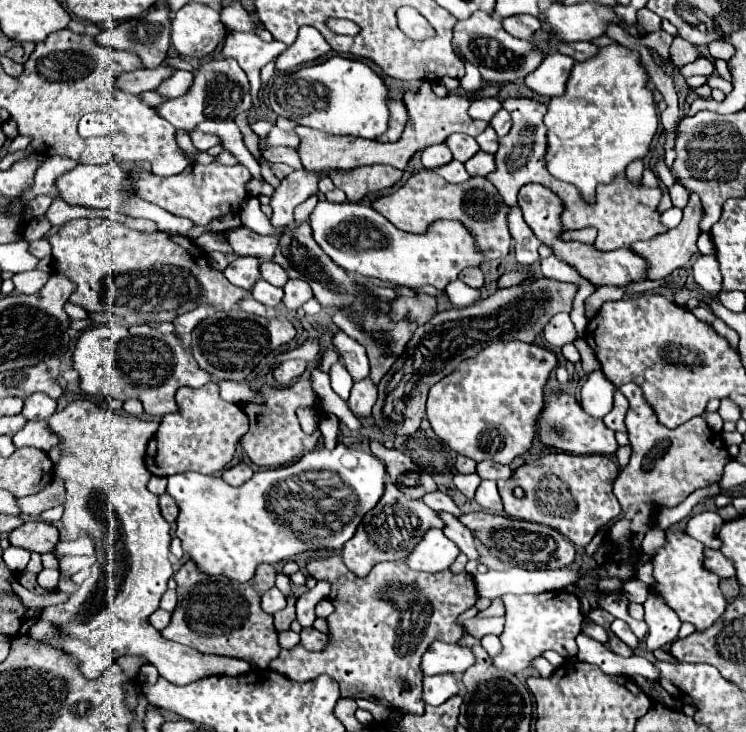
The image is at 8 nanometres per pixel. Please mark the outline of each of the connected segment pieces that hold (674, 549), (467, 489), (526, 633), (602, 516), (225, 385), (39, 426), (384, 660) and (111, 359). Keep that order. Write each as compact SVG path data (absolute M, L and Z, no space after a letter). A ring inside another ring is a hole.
M667 530L667 542L653 558L653 568L653 588L677 612L681 622L691 622L697 626L697 632L703 632L719 616L723 616L727 602L719 590L719 576L703 566L703 544L699 544L685 532Z
M455 474L453 482L455 482L457 490L461 490L461 492L471 500L481 480L479 480L479 476L477 476L477 474Z
M543 592L543 594L505 594L503 598L505 604L505 630L499 636L503 644L503 652L493 658L495 668L507 670L516 674L527 668L529 662L545 650L555 650L563 658L571 658L577 654L577 644L575 638L581 632L581 622L583 614L579 610L579 598L569 594L569 592Z
M549 454L519 466L509 480L497 482L497 486L507 516L551 526L577 548L585 548L593 536L621 512L613 496L613 480L617 474L619 466L607 456ZM557 478L561 482L557 482Z
M223 380L223 382L219 382L219 390L221 390L223 400L235 402L235 404L239 404L243 400L249 400L249 398L253 400L253 396L257 396L255 390L245 382L239 384L239 382L231 382L231 380Z
M27 422L19 432L13 434L13 444L19 446L35 446L43 452L49 452L57 444L57 436L49 430L47 422Z
M337 554L311 560L307 564L307 570L315 580L331 582L329 600L333 600L335 606L335 612L327 618L331 628L329 632L331 644L323 652L307 652L301 646L295 646L293 650L281 650L279 658L271 662L271 670L295 682L307 682L321 674L327 674L339 682L343 698L357 698L357 696L367 700L373 698L375 704L381 704L385 708L393 708L393 710L405 708L409 714L419 716L425 708L421 700L423 674L419 674L419 660L431 642L441 640L447 644L455 644L461 638L463 628L459 628L455 620L461 612L469 610L479 598L473 576L469 576L467 572L455 576L451 574L451 570L437 572L437 574L411 572L405 560L397 560L397 562L375 564L375 568L365 578L357 578L345 568L341 556Z
M113 322L87 328L73 352L73 370L79 372L79 388L91 396L105 396L117 400L137 398L151 418L161 418L177 410L175 392L181 386L199 388L211 380L199 364L185 354L181 340L175 334L161 334L159 330L139 326L117 326Z

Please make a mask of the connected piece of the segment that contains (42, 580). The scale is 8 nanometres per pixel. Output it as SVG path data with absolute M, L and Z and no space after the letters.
M43 568L37 576L37 582L43 586L43 588L55 588L57 586L57 580L59 580L59 572L57 570L49 570L49 568Z

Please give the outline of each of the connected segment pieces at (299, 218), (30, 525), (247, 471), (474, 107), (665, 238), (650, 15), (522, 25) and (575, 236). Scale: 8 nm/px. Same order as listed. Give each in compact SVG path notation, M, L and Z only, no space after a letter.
M311 196L311 198L307 198L303 204L299 204L299 206L295 208L295 224L297 224L297 226L309 220L309 214L311 214L311 210L315 208L315 204L317 204L317 196Z
M25 522L23 526L9 532L9 542L13 546L33 550L33 552L51 552L59 542L59 532L47 522Z
M237 464L237 466L233 466L233 468L229 468L229 470L225 470L225 472L221 474L221 478L223 478L227 484L231 484L231 486L241 486L241 484L247 482L251 476L253 476L253 470L251 470L247 464Z
M477 98L477 100L471 100L469 116L489 122L497 110L501 110L501 102L497 98Z
M691 192L689 204L687 204L685 210L683 210L683 220L681 220L681 224L679 224L677 228L667 230L667 232L663 232L663 234L657 234L657 236L651 238L651 240L635 242L635 244L631 246L631 250L635 250L635 252L641 254L643 258L647 258L647 262L649 262L649 274L647 274L647 278L649 278L649 280L661 280L661 278L665 278L665 276L671 274L673 270L685 266L685 264L699 252L695 242L697 242L697 238L699 238L699 224L701 224L701 220L703 220L703 216L705 216L705 212L703 212L703 206L701 206L699 196Z
M639 10L637 12L637 22L643 26L645 32L657 32L661 28L661 20L655 12L651 10Z
M521 14L521 16L503 18L501 24L503 24L505 32L511 32L511 36L515 36L515 38L527 38L527 36L531 36L531 32L535 32L535 28L539 28L539 18Z
M588 227L581 230L567 230L560 236L560 238L564 241L576 240L592 245L596 236L597 230L593 227Z

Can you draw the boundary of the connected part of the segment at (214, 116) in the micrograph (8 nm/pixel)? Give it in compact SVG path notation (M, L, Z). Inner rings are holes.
M217 58L199 66L193 86L187 90L187 94L165 100L155 110L161 118L175 124L175 128L191 130L195 128L195 124L203 120L235 120L237 114L247 112L249 108L251 108L251 96L249 96L249 80L245 72L239 68L235 60Z

